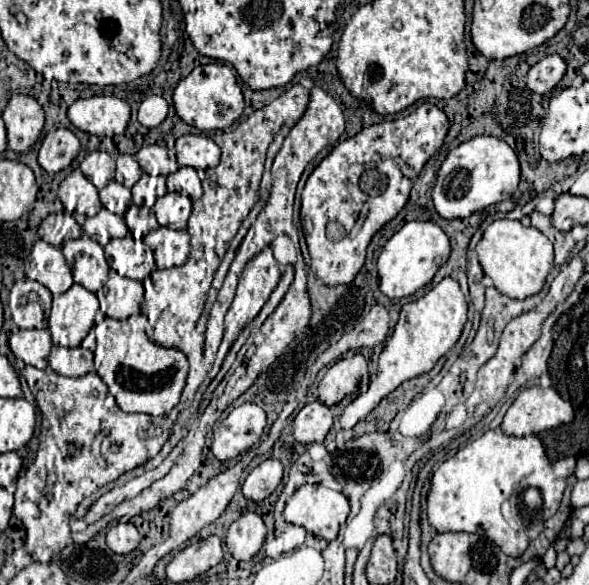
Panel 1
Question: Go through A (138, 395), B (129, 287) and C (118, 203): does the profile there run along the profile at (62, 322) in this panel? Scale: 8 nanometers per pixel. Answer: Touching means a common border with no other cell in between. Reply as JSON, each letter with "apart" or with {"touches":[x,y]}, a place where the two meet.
{"A":{"touches":[99,321]},"B":{"touches":[99,305]},"C":"apart"}

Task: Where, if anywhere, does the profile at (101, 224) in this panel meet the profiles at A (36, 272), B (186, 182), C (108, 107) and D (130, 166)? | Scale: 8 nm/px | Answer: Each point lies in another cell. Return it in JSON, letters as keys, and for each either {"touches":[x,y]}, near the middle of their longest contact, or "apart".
{"A":"apart","B":"apart","C":"apart","D":"apart"}

